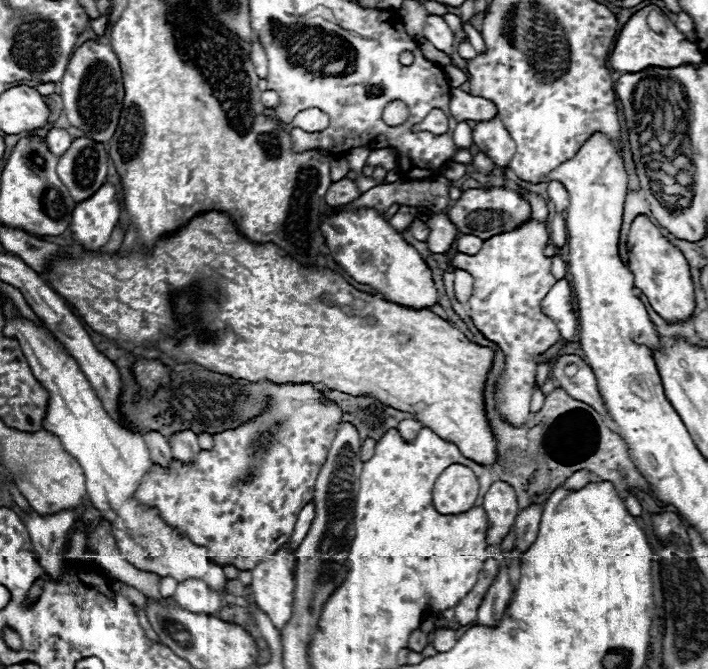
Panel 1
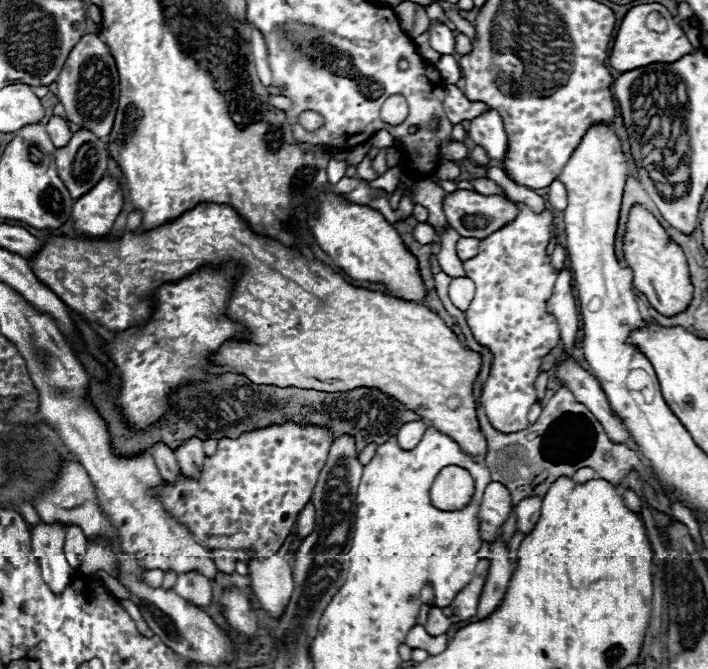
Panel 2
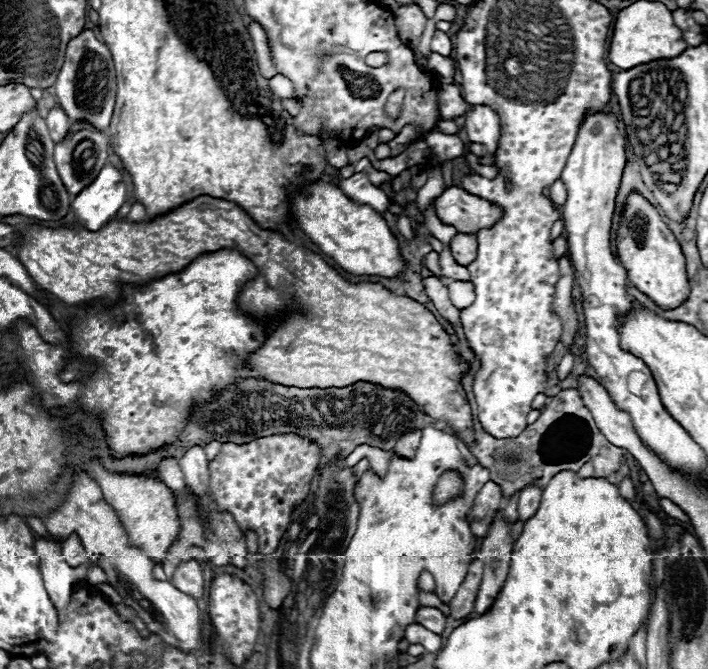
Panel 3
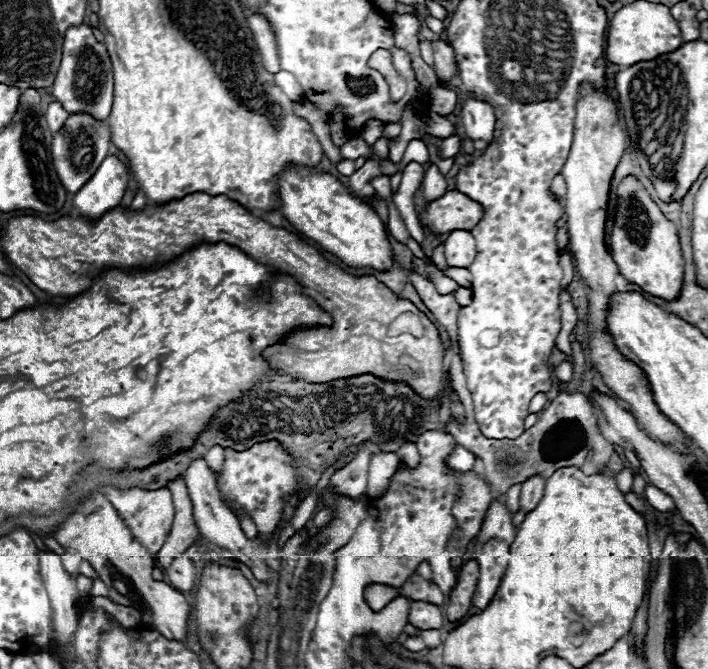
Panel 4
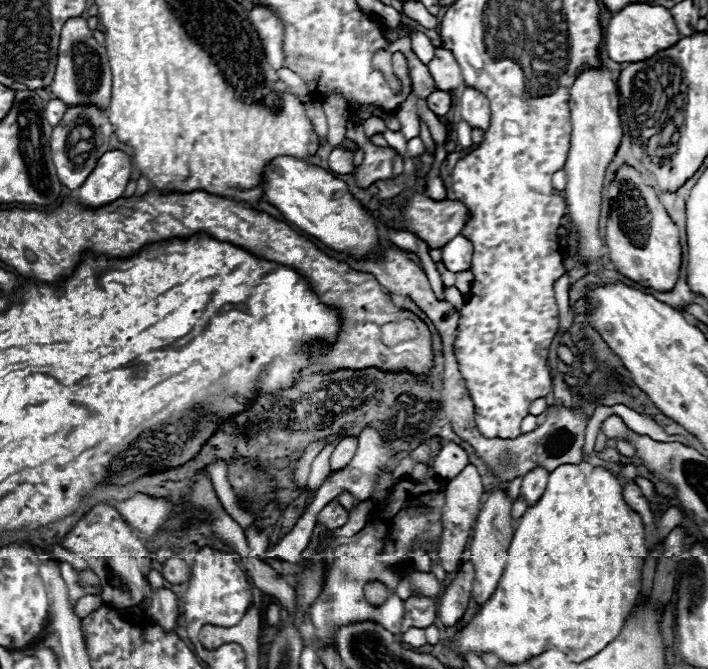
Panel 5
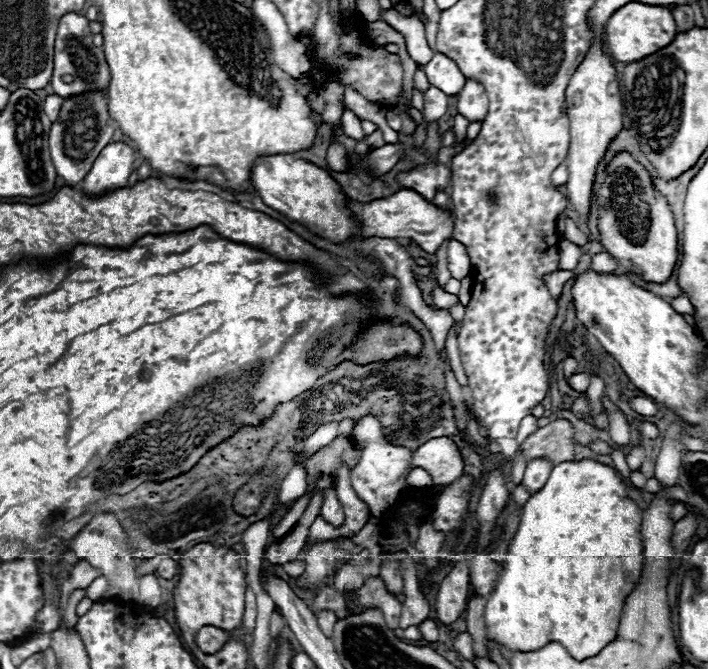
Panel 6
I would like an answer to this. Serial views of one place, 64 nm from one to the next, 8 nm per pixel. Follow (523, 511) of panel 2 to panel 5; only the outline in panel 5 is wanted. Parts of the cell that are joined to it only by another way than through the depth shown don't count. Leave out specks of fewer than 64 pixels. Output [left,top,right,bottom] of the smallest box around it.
[522,466,548,504]

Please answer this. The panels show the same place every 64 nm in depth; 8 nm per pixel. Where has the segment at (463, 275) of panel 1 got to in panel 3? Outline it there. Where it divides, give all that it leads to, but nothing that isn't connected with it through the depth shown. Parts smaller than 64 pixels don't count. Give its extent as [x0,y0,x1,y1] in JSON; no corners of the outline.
[448,280,474,310]

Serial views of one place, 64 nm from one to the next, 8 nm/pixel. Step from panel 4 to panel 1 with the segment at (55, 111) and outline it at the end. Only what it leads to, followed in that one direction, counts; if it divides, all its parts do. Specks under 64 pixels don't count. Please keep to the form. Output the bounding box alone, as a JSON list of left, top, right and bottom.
[46,128,72,156]

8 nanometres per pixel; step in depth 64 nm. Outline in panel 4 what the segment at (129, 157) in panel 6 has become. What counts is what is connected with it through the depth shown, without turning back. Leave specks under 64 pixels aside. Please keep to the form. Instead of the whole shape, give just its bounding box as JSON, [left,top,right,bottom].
[74,156,128,218]

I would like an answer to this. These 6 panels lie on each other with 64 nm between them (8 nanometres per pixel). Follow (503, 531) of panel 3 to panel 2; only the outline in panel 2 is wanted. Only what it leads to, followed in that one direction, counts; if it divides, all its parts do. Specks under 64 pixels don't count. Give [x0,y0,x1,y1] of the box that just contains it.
[478,536,512,618]

